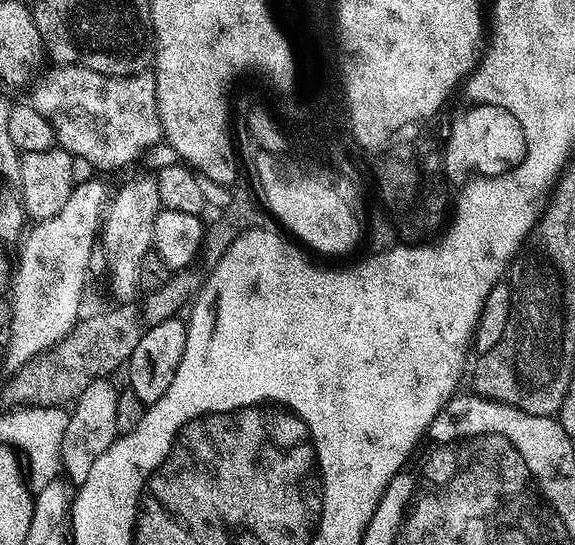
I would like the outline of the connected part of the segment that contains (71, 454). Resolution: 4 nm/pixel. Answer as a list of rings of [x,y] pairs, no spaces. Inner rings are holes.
[[[105,378],[90,383],[67,413],[68,425],[62,437],[60,467],[63,475],[73,485],[79,486],[86,482],[94,462],[98,462],[98,454],[105,452],[118,438],[118,388],[115,388],[112,382],[111,379]]]

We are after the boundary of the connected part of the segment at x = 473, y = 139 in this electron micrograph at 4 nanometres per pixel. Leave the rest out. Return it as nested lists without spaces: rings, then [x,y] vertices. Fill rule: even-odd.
[[[493,104],[473,105],[462,114],[462,124],[458,124],[454,138],[449,144],[446,176],[454,182],[465,183],[469,172],[476,172],[482,178],[500,176],[519,164],[525,156],[525,134],[521,123],[512,112]]]

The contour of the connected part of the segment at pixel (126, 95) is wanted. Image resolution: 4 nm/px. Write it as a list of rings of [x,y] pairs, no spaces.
[[[56,66],[53,67],[52,74],[45,80],[44,85],[37,90],[30,103],[33,108],[38,110],[38,114],[42,114],[52,123],[52,129],[56,131],[56,143],[64,151],[69,152],[71,156],[78,158],[87,158],[97,170],[104,168],[124,168],[127,164],[132,164],[140,155],[147,153],[149,150],[161,143],[164,135],[164,128],[160,125],[160,111],[158,110],[158,98],[156,97],[156,73],[149,70],[140,72],[137,76],[107,76],[106,74],[98,74],[94,70],[86,70],[85,68],[77,68],[75,66]]]

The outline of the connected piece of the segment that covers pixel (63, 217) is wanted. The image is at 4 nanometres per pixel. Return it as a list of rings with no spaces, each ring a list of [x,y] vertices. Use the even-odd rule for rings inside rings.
[[[93,178],[76,184],[70,198],[62,205],[62,210],[54,214],[54,218],[37,220],[27,229],[22,243],[19,245],[20,257],[15,257],[14,271],[10,276],[12,290],[12,321],[8,324],[8,345],[4,348],[4,364],[9,373],[15,374],[27,366],[32,360],[40,357],[55,347],[67,335],[78,320],[81,319],[80,299],[84,296],[84,279],[89,279],[90,252],[98,244],[105,212],[110,203],[110,188]]]

